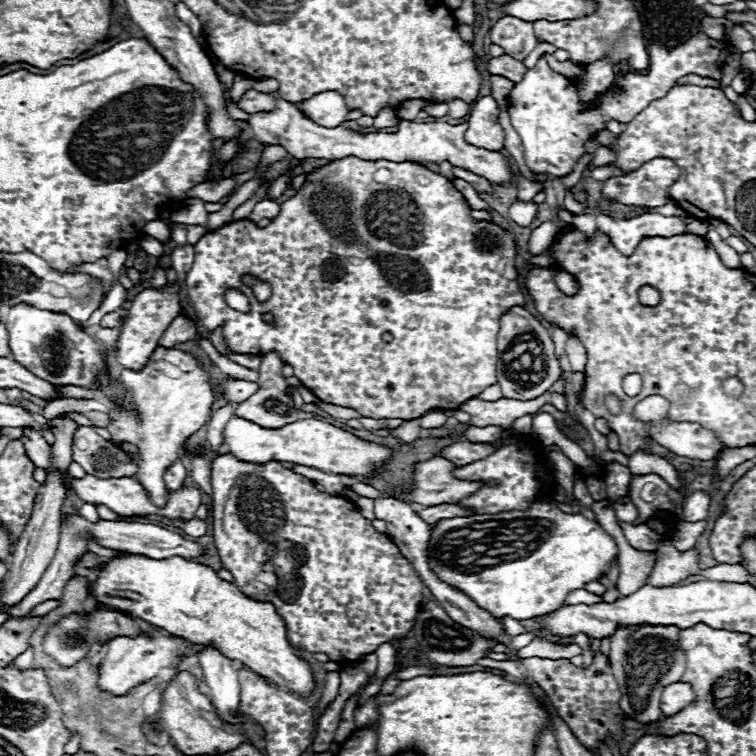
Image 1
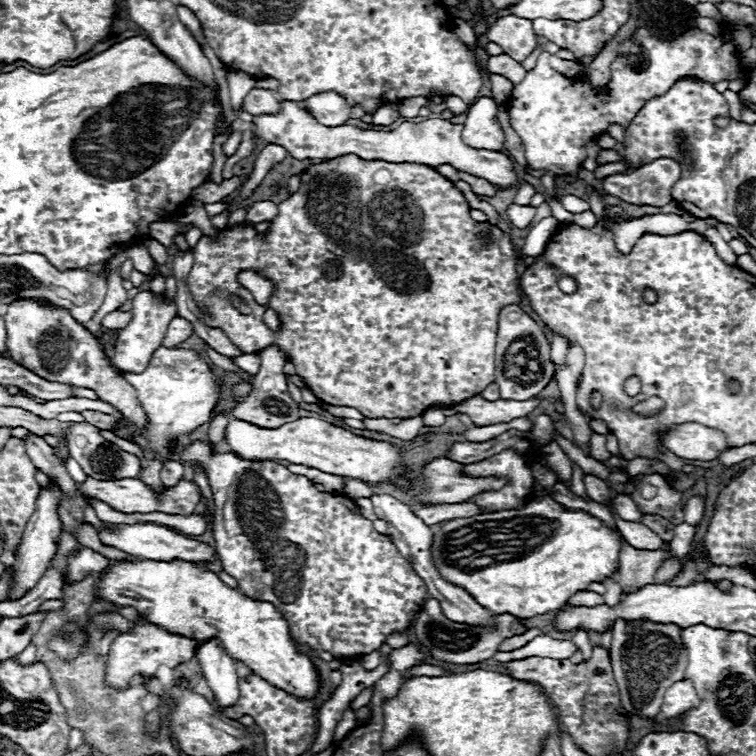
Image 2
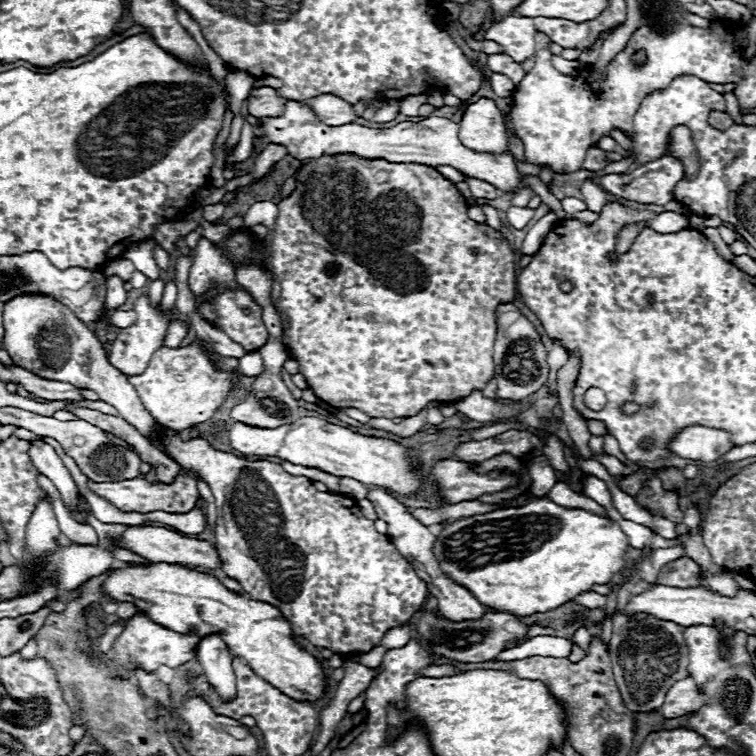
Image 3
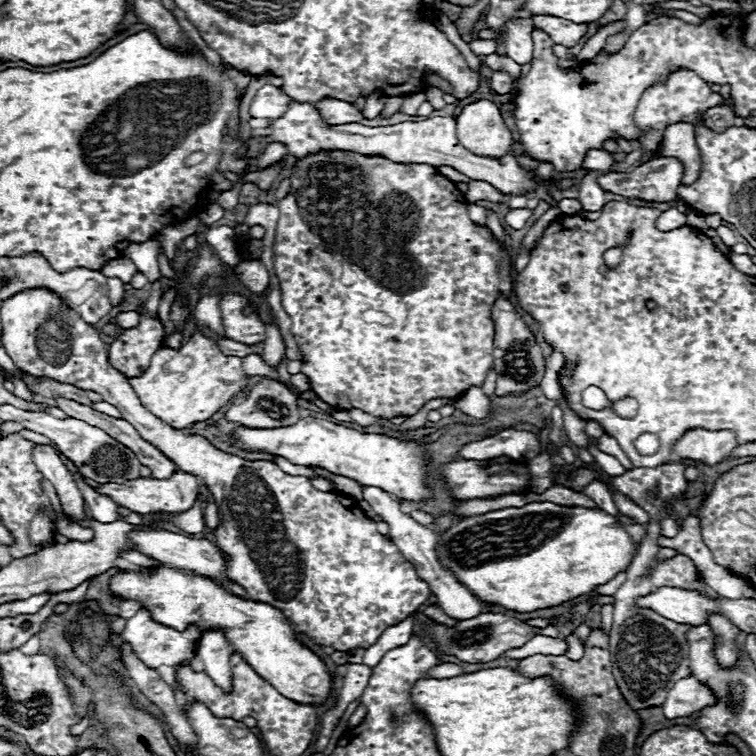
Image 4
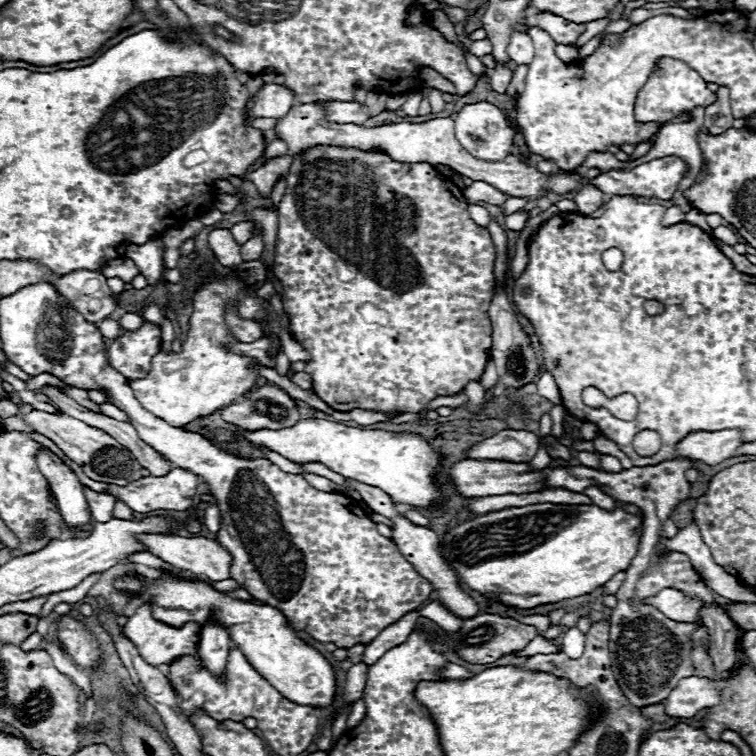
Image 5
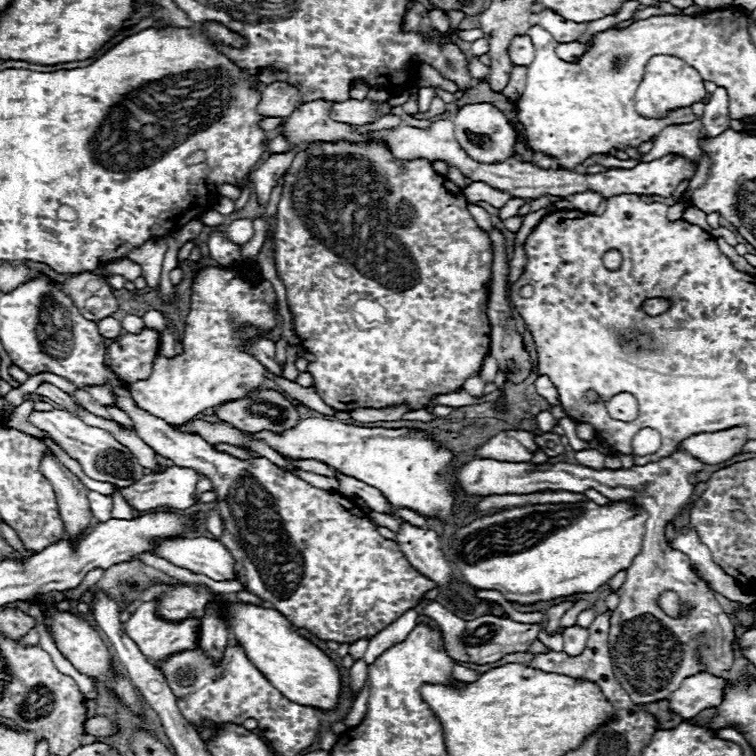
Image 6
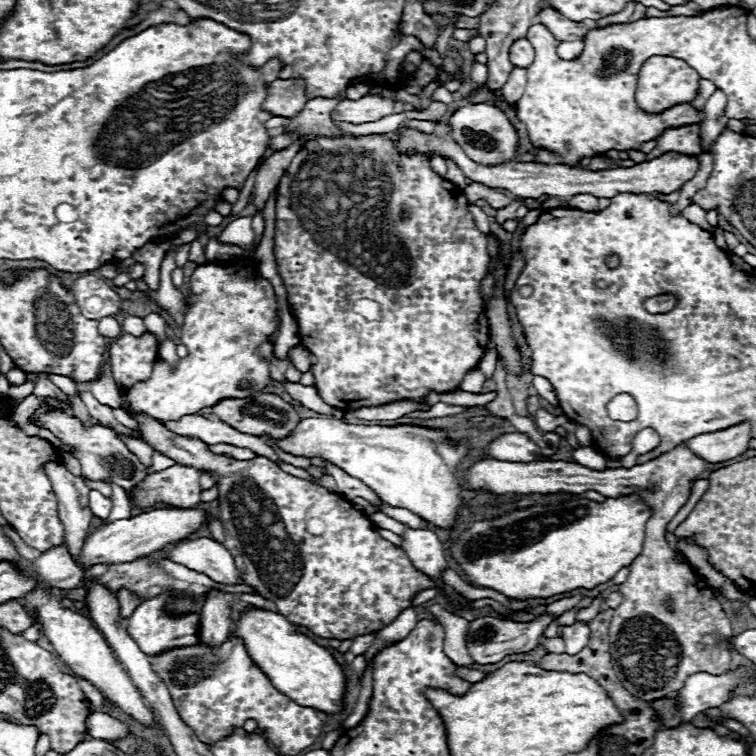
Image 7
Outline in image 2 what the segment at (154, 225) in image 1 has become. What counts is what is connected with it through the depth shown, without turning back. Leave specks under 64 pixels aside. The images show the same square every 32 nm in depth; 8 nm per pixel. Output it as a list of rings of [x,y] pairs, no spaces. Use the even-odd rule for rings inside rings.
[[[152,222],[152,224],[148,226],[148,234],[150,234],[154,240],[158,240],[162,246],[168,248],[168,246],[172,244],[174,234],[176,234],[178,230],[188,232],[190,226],[192,226],[192,224],[178,224],[178,222]]]

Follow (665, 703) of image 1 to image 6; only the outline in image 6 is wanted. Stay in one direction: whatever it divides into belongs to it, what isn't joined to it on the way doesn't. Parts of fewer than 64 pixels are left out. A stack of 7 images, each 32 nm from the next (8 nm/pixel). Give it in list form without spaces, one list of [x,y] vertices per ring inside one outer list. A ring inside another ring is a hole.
[[[694,674],[682,680],[680,688],[674,690],[668,698],[668,706],[674,714],[684,720],[694,718],[704,708],[714,708],[722,702],[722,692],[726,678],[716,678],[710,674]]]

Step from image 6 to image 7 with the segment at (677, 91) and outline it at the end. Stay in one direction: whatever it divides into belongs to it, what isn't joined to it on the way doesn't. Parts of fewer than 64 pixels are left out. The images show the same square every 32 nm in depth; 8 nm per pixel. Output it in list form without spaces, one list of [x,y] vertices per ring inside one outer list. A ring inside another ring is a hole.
[[[652,56],[648,62],[642,66],[640,72],[640,82],[638,82],[638,92],[636,92],[636,102],[644,112],[660,114],[666,108],[682,102],[692,102],[698,94],[700,88],[700,76],[694,68],[690,68],[684,60],[672,58],[672,56]]]

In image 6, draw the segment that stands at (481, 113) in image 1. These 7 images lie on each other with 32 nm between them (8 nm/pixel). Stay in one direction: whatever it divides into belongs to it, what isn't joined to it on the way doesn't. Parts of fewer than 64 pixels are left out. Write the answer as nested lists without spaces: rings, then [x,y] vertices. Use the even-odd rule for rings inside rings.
[[[488,102],[466,104],[452,116],[452,122],[454,122],[456,140],[478,162],[504,162],[504,158],[512,156],[512,148],[516,142],[516,130],[510,126],[506,116],[496,106]]]

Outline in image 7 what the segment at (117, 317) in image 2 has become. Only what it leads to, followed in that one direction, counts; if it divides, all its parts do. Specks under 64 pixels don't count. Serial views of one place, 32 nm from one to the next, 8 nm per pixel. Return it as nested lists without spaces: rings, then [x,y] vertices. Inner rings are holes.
[[[126,316],[124,322],[122,322],[122,330],[126,334],[132,334],[132,336],[142,336],[146,332],[146,326],[144,326],[144,320],[142,318],[136,318],[136,316]]]

